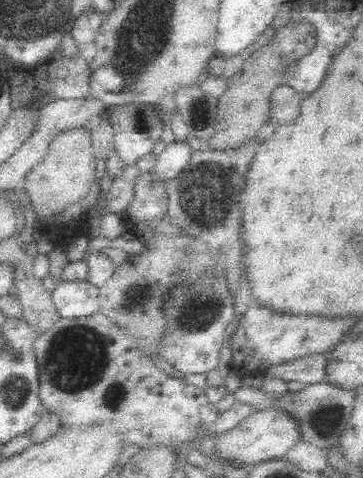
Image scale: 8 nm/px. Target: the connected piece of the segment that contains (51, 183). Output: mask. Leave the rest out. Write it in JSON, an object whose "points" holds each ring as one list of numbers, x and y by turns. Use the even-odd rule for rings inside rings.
{"points":[[84,127,63,129,47,145,45,156,31,167,21,187,29,194,38,218,83,200,91,190,99,158,93,152,92,133]]}

